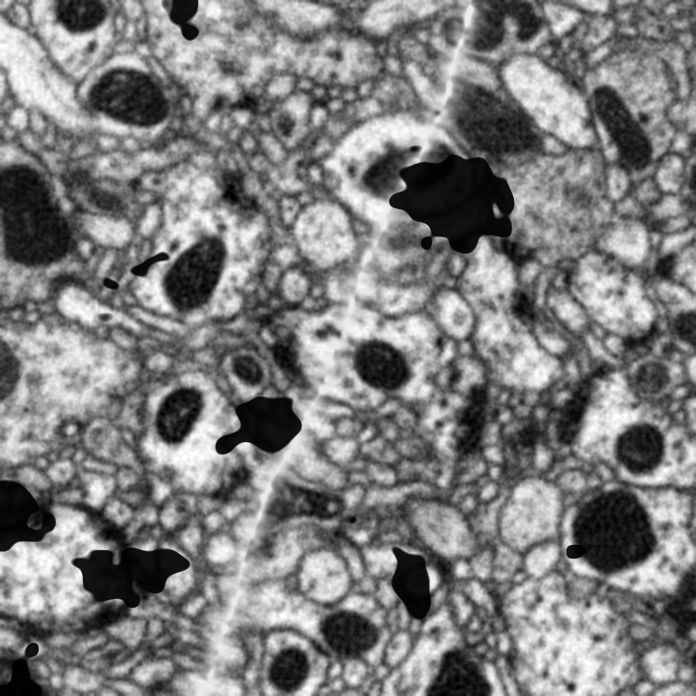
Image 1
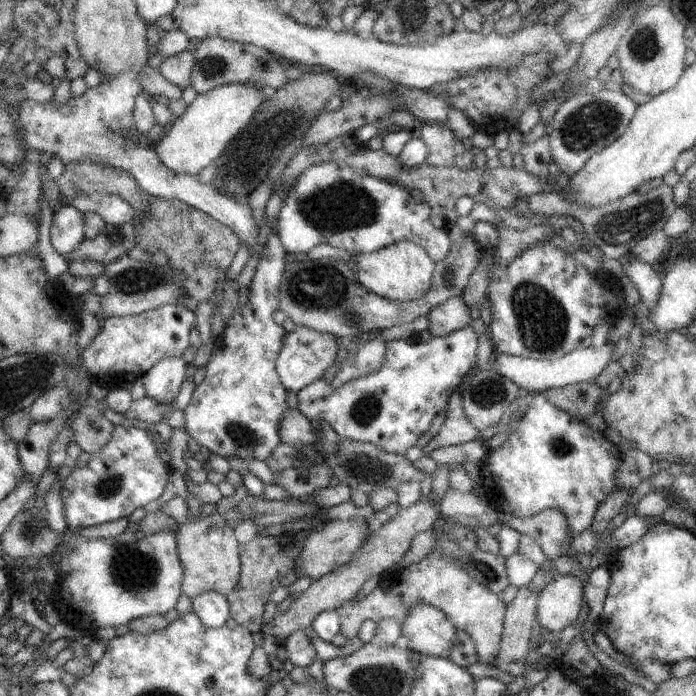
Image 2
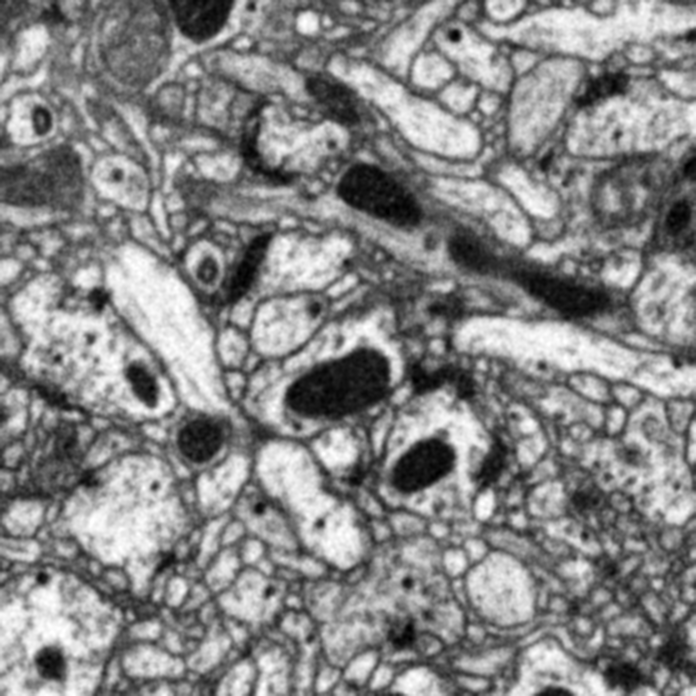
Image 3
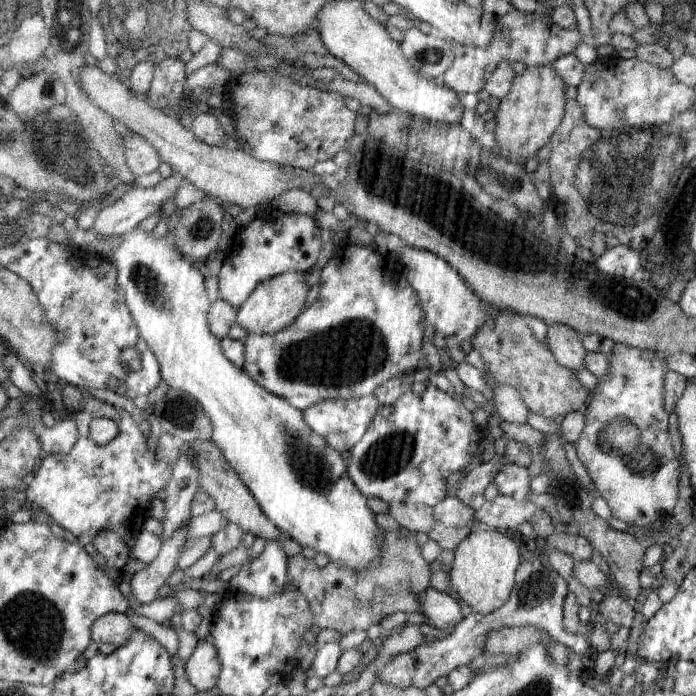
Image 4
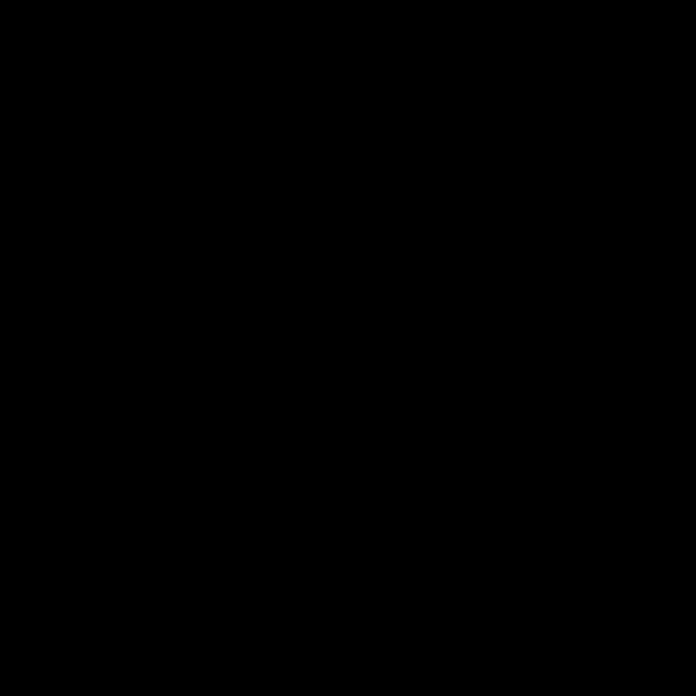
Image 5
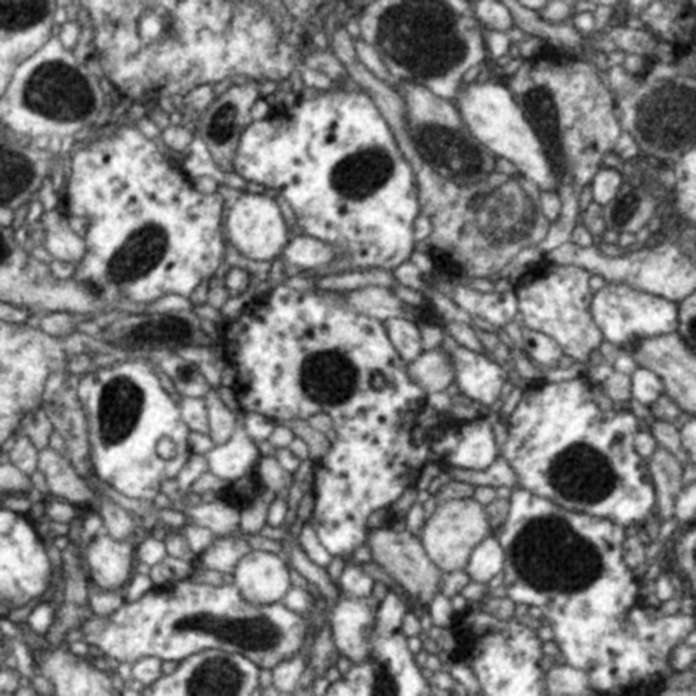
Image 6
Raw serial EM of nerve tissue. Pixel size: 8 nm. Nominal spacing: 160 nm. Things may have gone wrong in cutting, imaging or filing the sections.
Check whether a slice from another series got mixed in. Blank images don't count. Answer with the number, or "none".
none

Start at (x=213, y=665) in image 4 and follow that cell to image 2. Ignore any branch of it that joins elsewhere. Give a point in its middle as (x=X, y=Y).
(x=429, y=632)

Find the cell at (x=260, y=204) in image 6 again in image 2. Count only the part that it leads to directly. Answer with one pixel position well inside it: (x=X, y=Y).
(x=402, y=272)

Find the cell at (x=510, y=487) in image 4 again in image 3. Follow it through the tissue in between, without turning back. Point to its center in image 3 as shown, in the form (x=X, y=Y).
(x=549, y=500)

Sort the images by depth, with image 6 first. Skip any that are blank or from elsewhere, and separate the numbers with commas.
6, 1, 2, 3, 4

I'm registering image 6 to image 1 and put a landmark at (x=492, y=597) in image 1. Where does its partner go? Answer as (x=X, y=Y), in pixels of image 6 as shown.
(x=417, y=611)

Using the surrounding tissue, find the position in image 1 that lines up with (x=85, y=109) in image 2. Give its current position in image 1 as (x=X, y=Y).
(x=641, y=62)

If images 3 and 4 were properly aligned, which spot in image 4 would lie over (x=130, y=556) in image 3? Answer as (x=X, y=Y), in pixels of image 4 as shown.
(x=117, y=518)

